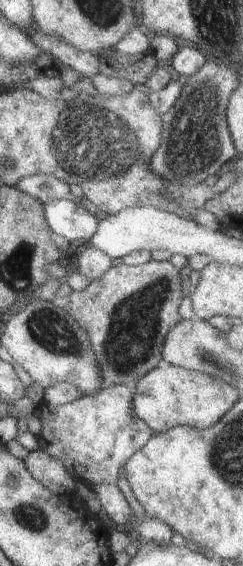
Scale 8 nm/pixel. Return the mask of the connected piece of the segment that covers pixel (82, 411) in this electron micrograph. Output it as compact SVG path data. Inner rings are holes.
M108 385L99 392L84 395L80 399L59 406L50 406L43 401L35 406L33 414L40 421L40 433L35 435L38 450L42 450L52 459L61 461L63 468L74 480L79 480L89 487L93 484L108 484L116 486L124 464L154 435L151 429L138 416L133 414L134 392L123 385Z

